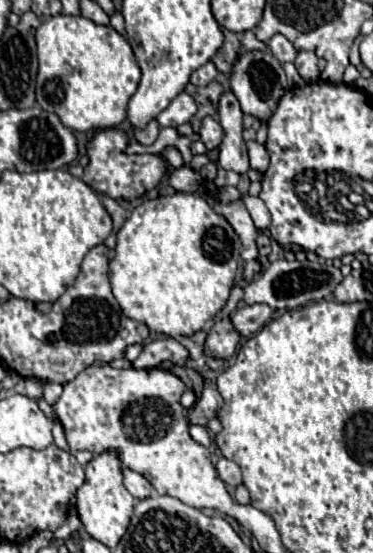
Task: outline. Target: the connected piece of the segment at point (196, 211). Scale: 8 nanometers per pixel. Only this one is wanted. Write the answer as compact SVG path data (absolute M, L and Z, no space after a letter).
M175 193L143 201L117 233L115 255L109 261L113 295L129 319L145 323L151 331L167 337L193 335L213 321L225 307L241 259L241 241L225 217L215 213L197 193Z

